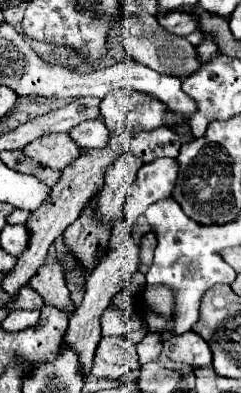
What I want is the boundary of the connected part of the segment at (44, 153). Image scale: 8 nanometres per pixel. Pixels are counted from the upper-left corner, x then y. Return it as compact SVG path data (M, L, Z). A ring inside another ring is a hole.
M68 133L44 135L44 139L36 139L36 143L28 143L28 147L24 147L22 151L30 159L48 167L56 167L60 171L80 155L80 147L72 141Z

